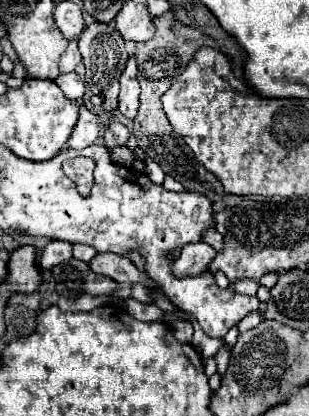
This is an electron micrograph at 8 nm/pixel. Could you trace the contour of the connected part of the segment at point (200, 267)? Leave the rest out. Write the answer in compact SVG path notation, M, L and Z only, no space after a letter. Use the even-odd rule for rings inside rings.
M191 243L181 249L181 257L173 261L173 273L177 277L189 277L189 275L199 275L207 271L207 265L215 257L215 249L209 247L207 243Z

